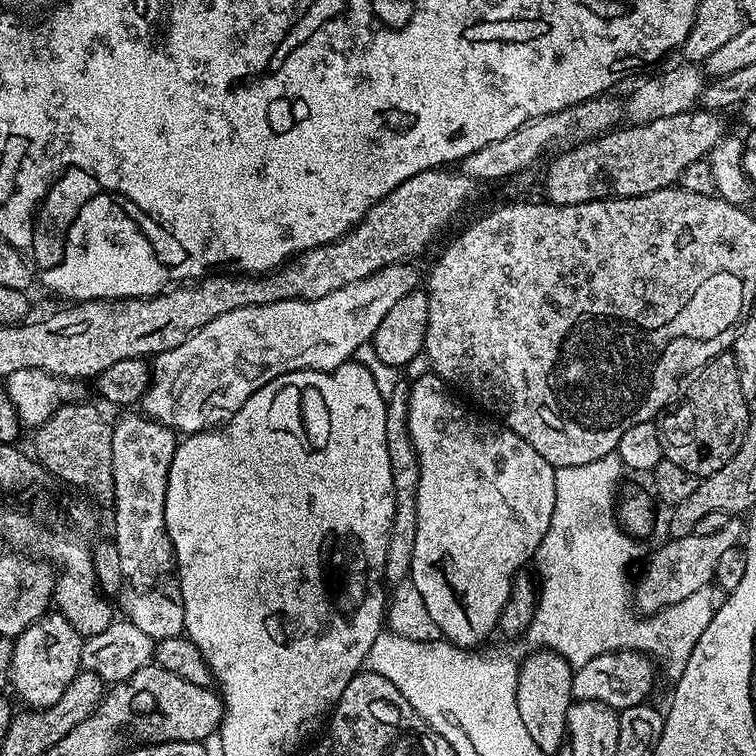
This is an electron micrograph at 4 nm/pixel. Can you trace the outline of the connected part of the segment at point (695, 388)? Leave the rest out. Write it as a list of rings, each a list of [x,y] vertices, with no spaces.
[[[731,351],[715,356],[689,380],[692,381],[688,385],[683,385],[684,397],[680,405],[665,411],[659,417],[658,427],[664,459],[703,478],[714,474],[714,470],[722,470],[722,466],[726,466],[726,462],[730,462],[738,450],[740,439],[748,428],[750,400],[742,390],[742,382],[738,378],[738,362],[734,362]]]

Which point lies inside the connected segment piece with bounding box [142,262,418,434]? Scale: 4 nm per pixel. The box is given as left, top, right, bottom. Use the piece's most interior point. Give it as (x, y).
(195, 386)

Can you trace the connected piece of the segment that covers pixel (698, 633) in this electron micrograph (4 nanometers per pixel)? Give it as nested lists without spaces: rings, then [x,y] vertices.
[[[584,492],[584,500],[580,500],[580,520],[564,520],[564,540],[560,540],[560,544],[542,540],[539,544],[534,565],[540,587],[534,621],[528,627],[526,640],[536,648],[547,648],[553,652],[560,648],[559,655],[574,668],[585,665],[598,654],[629,650],[642,652],[659,667],[661,664],[669,672],[669,677],[675,678],[684,673],[698,638],[702,638],[702,630],[710,626],[714,611],[711,591],[703,588],[698,590],[698,594],[690,594],[690,598],[682,598],[682,602],[674,602],[674,606],[666,606],[651,614],[640,615],[636,612],[632,586],[624,584],[632,584],[628,566],[641,556],[642,548],[641,543],[624,532],[619,524],[617,494],[608,492],[608,500],[588,500],[588,496],[596,496],[596,492]]]

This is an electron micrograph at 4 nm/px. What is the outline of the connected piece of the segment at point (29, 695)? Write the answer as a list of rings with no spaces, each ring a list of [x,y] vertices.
[[[49,610],[39,616],[20,636],[15,637],[10,665],[10,685],[18,699],[32,710],[49,708],[62,698],[66,686],[81,671],[85,637],[59,612]]]

